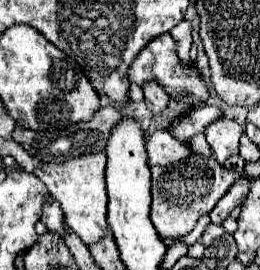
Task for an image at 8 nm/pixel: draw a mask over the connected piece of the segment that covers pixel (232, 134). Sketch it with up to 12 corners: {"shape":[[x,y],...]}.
{"shape":[[221,118],[205,136],[217,158],[239,154],[243,126]]}

